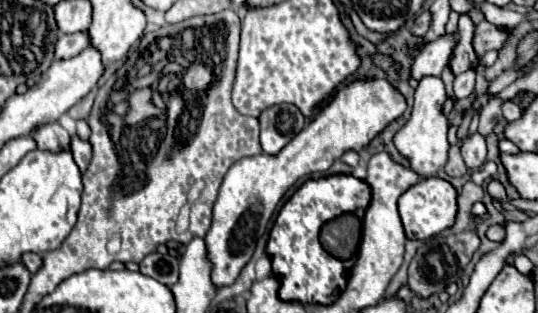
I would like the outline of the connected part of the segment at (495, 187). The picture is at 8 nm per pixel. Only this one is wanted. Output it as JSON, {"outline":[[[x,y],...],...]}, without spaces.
{"outline":[[[492,178],[492,180],[488,182],[486,190],[488,190],[488,194],[490,194],[490,196],[498,198],[500,202],[506,202],[506,190],[504,190],[504,186],[502,186],[502,182],[500,182],[500,180]]]}

